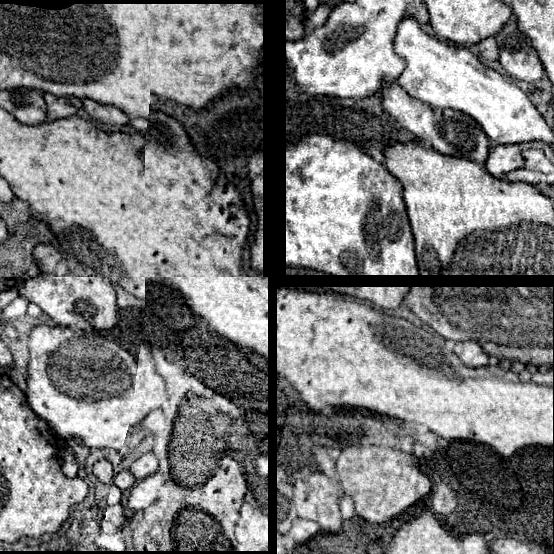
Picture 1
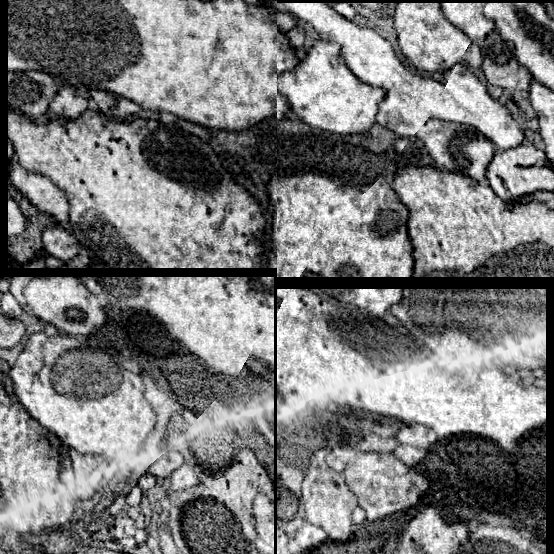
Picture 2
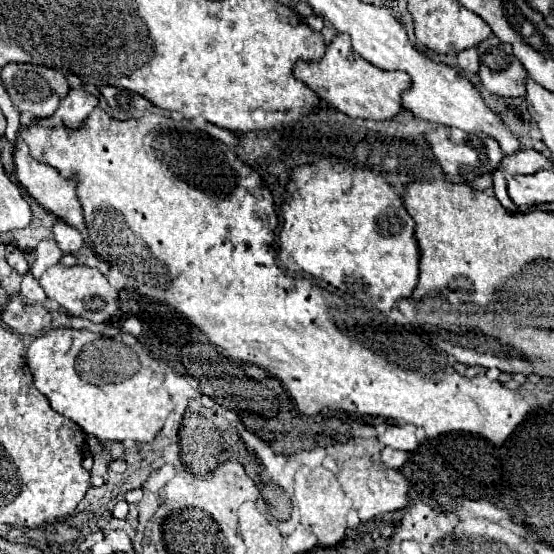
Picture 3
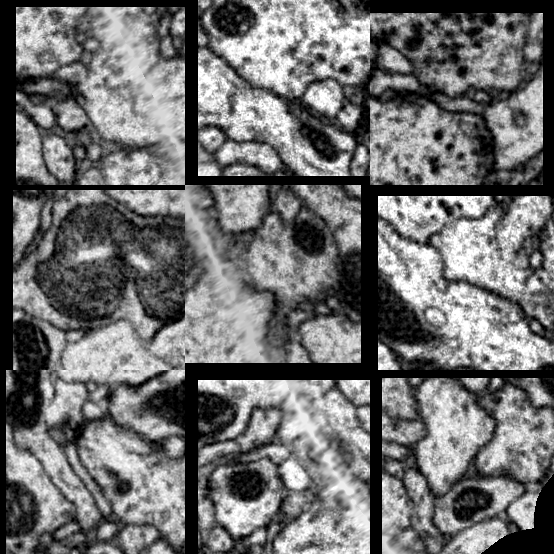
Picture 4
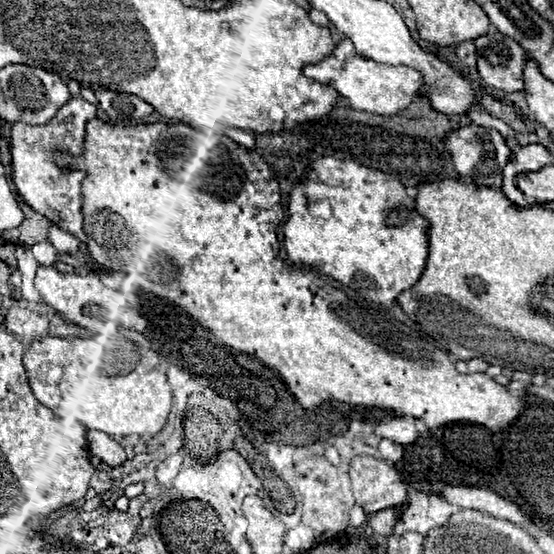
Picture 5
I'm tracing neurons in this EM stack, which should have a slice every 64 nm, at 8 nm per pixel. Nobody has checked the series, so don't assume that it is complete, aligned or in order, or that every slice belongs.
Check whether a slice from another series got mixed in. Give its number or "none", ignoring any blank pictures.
4

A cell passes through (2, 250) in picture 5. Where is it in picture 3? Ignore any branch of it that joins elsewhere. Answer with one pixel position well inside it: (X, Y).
(15, 257)

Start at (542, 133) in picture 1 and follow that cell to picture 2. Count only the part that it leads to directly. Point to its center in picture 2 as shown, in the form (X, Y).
(420, 108)

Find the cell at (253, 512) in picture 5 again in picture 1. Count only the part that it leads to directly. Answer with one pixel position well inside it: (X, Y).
(255, 536)

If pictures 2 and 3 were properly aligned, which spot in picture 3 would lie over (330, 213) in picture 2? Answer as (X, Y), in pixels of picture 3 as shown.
(346, 198)

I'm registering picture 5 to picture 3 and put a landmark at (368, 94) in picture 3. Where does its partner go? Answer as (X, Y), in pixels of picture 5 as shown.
(370, 89)

